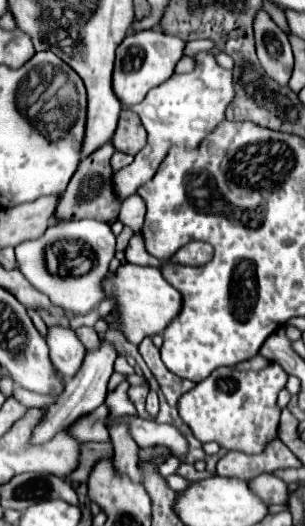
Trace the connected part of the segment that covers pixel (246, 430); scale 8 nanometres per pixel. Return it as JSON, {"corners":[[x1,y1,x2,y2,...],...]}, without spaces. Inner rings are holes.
{"corners":[[254,355,246,361,240,361,232,367,218,367,210,377,200,381,194,389,184,393,178,399,178,415,180,419,192,429,194,437,202,443,216,441,226,451,242,451,242,453,262,453,266,445,274,439,278,439,278,423,280,423,280,407,276,405,278,393,286,385,286,371,274,363,264,359,262,355]]}

